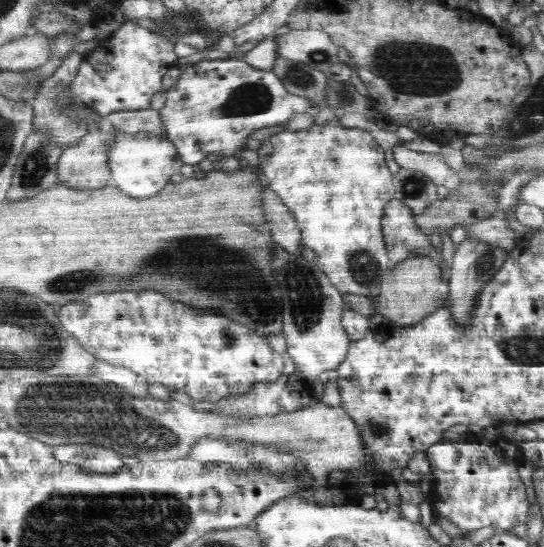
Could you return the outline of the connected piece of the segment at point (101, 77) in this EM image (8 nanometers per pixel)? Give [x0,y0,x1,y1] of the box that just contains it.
[69,22,178,116]

